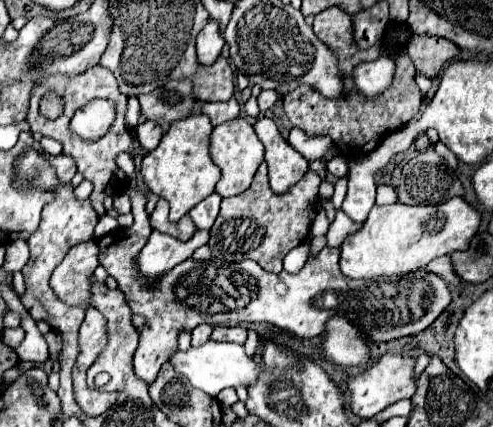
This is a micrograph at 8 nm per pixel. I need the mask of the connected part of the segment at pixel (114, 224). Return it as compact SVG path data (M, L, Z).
M106 213L105 215L99 218L99 221L95 228L94 237L96 239L99 239L104 235L116 230L118 227L119 226L117 219Z

